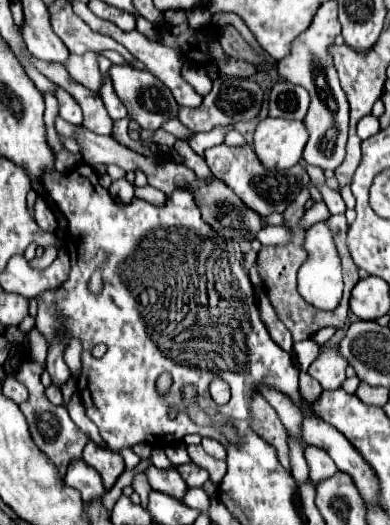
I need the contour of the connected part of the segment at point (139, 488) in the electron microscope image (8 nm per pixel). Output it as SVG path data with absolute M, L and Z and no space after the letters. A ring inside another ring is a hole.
M137 472L135 478L133 478L133 482L131 482L131 486L133 486L133 490L141 496L141 506L147 508L147 492L149 492L151 486L149 486L145 474L143 474L143 472Z

